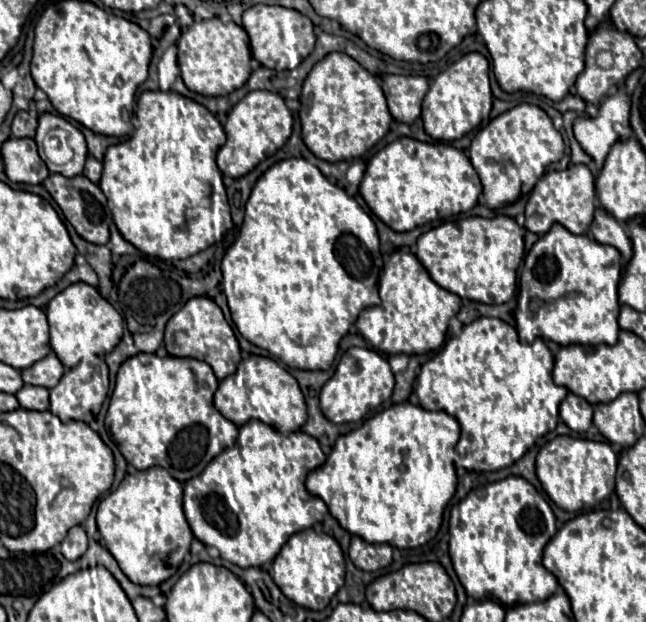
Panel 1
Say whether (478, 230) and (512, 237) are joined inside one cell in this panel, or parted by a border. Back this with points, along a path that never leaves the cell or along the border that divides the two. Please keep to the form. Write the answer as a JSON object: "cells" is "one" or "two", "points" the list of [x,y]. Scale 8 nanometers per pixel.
{"cells":"one","points":[[478,221],[491,227]]}

